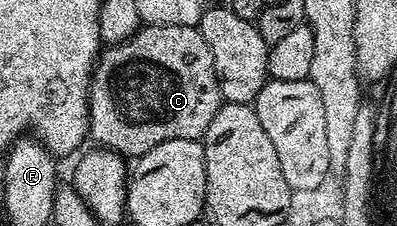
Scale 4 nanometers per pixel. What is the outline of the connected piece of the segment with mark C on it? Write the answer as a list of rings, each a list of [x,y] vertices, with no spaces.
[[[150,26],[137,31],[132,38],[128,38],[123,44],[108,47],[98,57],[97,65],[93,72],[93,77],[89,84],[89,132],[88,137],[93,138],[98,147],[112,148],[118,154],[129,160],[136,160],[141,155],[151,152],[151,148],[155,148],[161,142],[167,140],[201,140],[204,139],[207,128],[211,124],[211,120],[215,120],[215,112],[219,112],[219,108],[223,104],[221,96],[221,81],[217,78],[217,69],[213,63],[211,56],[211,48],[207,44],[207,40],[203,40],[200,29],[197,26]]]

